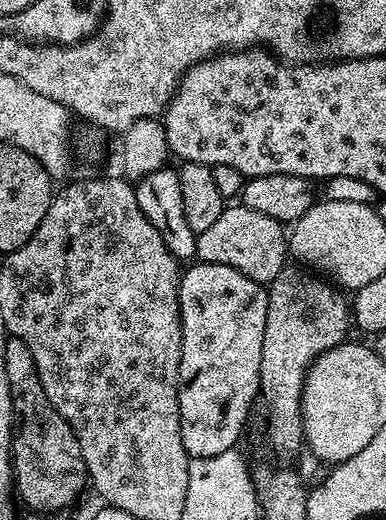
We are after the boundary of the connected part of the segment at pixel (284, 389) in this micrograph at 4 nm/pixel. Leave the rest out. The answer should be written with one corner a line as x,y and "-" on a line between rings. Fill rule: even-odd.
287,266
268,286
264,350
260,354
260,408
266,415
266,440
274,452
290,456
303,451
302,391
306,374
318,357
347,339
352,308
333,283
298,266

